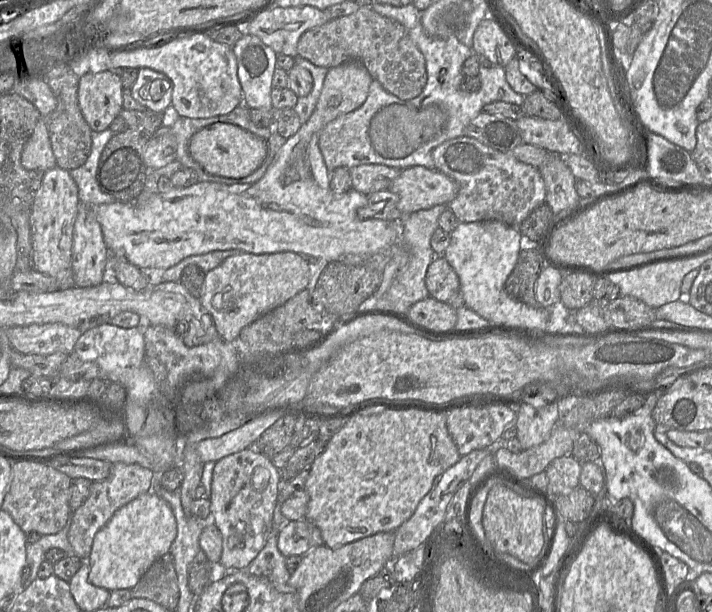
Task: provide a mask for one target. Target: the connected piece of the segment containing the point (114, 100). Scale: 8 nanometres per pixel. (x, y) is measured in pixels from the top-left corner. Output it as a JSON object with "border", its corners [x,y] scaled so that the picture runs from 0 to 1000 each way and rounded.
{"border":[[[154,114],[115,118],[110,137],[110,172],[131,216],[153,209],[173,178],[173,141],[169,123]]]}

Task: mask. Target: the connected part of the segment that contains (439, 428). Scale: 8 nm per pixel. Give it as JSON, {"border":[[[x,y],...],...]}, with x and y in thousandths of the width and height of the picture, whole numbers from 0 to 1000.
{"border":[[[535,662],[494,680],[489,685],[486,693],[465,714],[455,737],[437,758],[427,796],[427,801],[434,807],[428,846],[449,864],[455,891],[461,894],[478,894],[483,889],[514,879],[532,869],[555,868],[580,842],[593,814],[605,801],[612,779],[642,757],[647,748],[642,729],[626,696],[628,673],[632,672],[591,665],[569,667],[551,662]]]}

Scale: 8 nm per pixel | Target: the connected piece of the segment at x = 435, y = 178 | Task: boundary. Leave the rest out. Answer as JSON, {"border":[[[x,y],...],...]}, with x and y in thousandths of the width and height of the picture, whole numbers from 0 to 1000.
{"border":[[[579,271],[563,278],[545,310],[559,320],[559,343],[565,350],[576,350],[588,343],[604,342],[612,335],[629,335],[640,322],[643,302],[636,292],[612,276]]]}

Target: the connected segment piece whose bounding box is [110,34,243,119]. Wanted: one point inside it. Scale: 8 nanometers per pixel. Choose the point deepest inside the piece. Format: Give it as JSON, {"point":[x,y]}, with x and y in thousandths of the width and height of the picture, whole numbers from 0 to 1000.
{"point":[288,137]}

